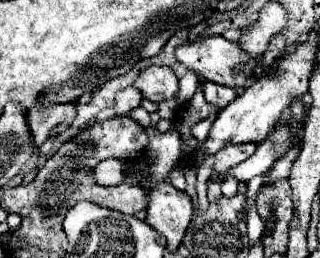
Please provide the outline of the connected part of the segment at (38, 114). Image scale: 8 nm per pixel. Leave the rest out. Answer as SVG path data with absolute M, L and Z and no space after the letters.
M39 103L27 113L29 131L35 147L41 147L49 137L61 135L75 119L75 103L41 107Z

